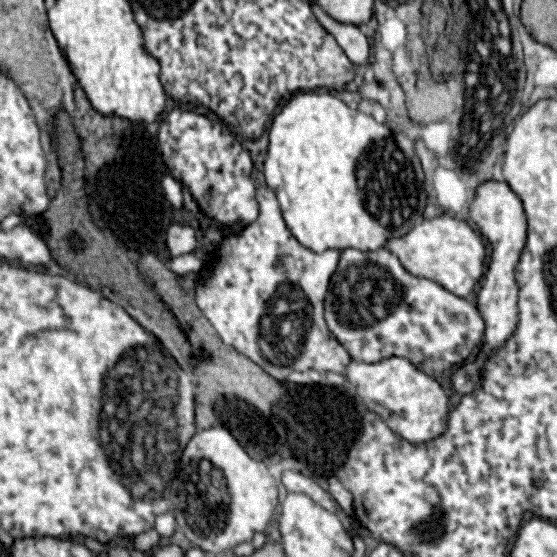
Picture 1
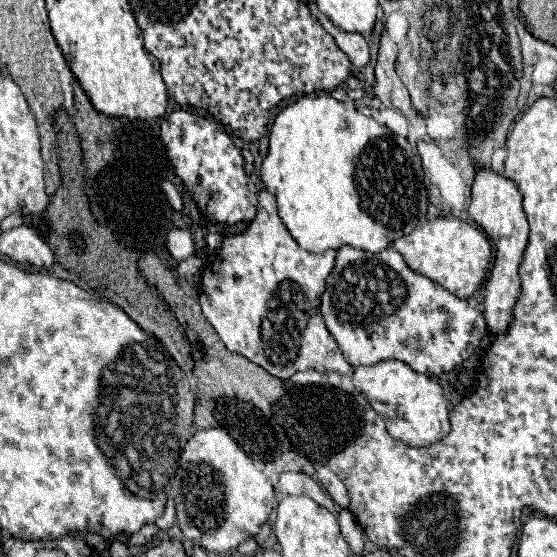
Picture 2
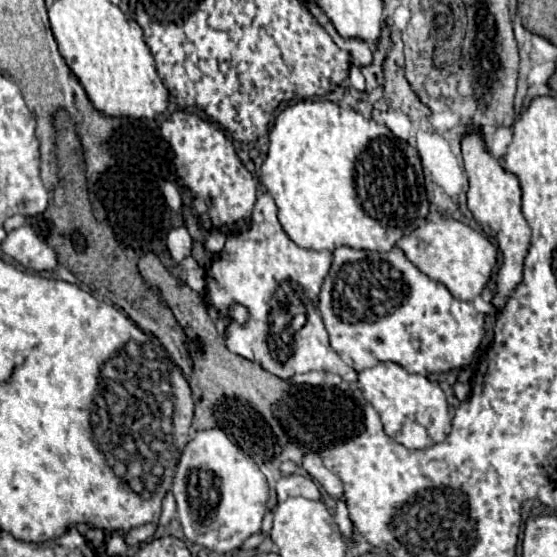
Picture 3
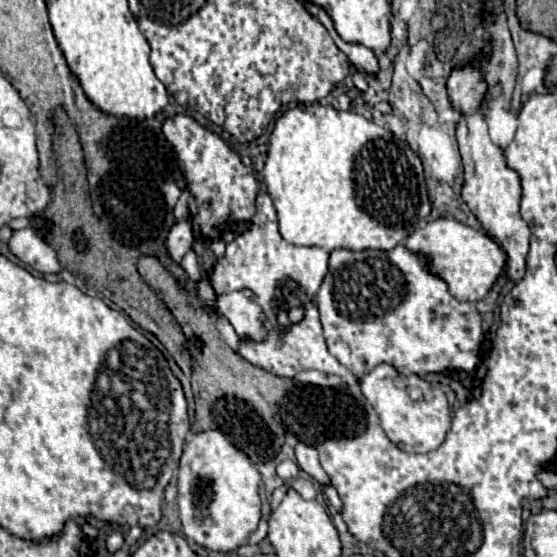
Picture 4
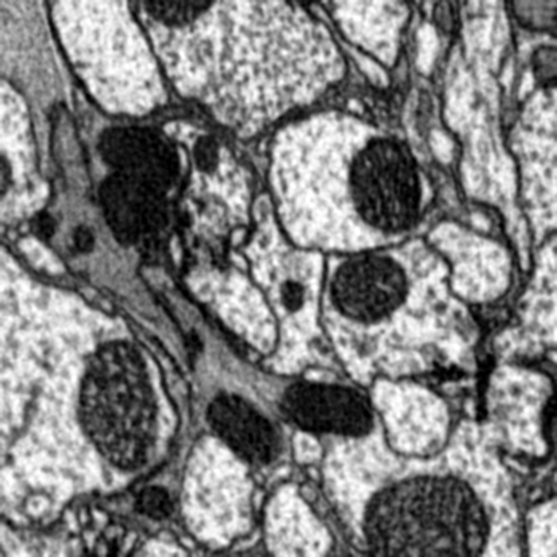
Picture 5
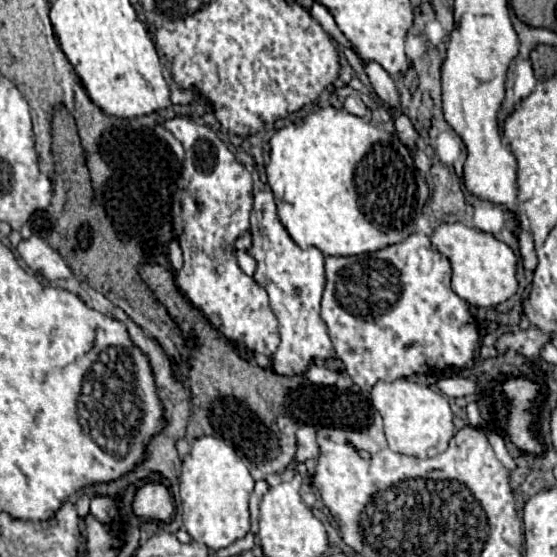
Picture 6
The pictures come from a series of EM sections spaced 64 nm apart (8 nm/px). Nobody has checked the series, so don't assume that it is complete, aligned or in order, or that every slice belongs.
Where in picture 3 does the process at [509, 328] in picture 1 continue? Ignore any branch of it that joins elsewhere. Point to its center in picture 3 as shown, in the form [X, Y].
[494, 196]

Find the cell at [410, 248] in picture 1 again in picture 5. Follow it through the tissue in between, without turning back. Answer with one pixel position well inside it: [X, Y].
[481, 267]

